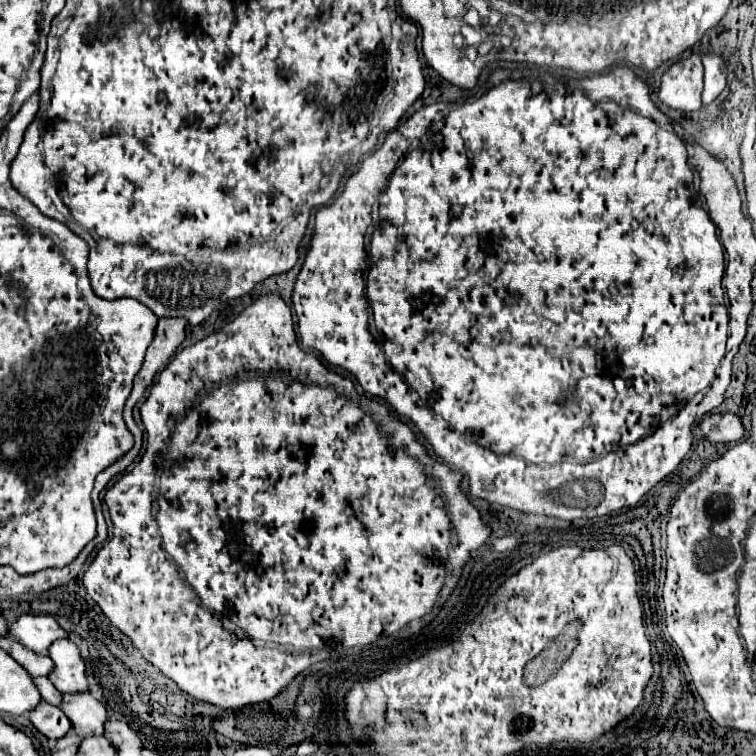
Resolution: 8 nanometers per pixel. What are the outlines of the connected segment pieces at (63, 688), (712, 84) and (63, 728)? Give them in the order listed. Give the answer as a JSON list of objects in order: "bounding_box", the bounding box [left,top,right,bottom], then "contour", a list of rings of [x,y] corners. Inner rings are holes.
[{"bounding_box":[48,638,88,694],"contour":[[[60,638],[58,642],[50,644],[48,656],[54,662],[54,670],[48,674],[48,678],[60,692],[72,694],[88,688],[86,668],[76,644],[72,644],[68,638]]]},{"bounding_box":[702,52,726,106],"contour":[[[704,52],[702,54],[702,64],[704,64],[704,92],[702,92],[702,102],[706,106],[726,86],[726,62],[722,60],[722,56],[718,56],[714,52]]]},{"bounding_box":[30,702,70,740],"contour":[[[40,702],[34,710],[30,710],[30,722],[34,726],[40,726],[40,732],[52,740],[62,738],[62,734],[70,730],[70,722],[62,710],[48,702]]]}]

